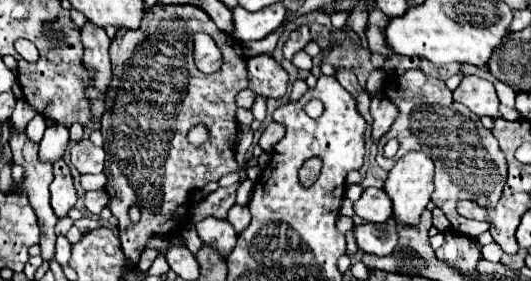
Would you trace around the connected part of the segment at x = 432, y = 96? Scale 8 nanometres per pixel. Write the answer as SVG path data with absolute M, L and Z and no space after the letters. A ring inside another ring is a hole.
M408 70L402 76L390 74L384 82L384 96L398 108L398 118L390 126L390 130L378 142L376 162L386 172L392 170L394 162L400 154L408 154L412 150L420 150L430 154L434 160L434 194L432 202L446 214L454 232L476 238L486 230L476 228L476 220L468 220L458 214L456 208L463 200L478 200L480 204L496 206L500 200L502 188L506 184L506 160L502 150L498 148L496 138L490 130L486 130L476 114L472 114L466 106L458 104L452 98L452 92L446 88L444 80L436 76L424 74L418 70ZM390 138L398 138L400 148L394 158L384 158L384 144ZM486 196L486 200L484 200Z

